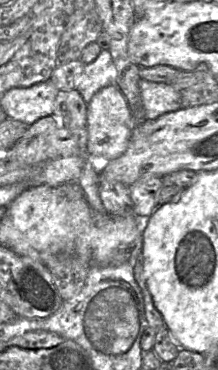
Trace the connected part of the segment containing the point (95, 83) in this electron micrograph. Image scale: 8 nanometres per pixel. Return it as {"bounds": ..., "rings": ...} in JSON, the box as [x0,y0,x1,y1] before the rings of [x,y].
{"bounds":[75,49,116,103],"rings":[[[102,49],[98,57],[85,64],[82,73],[76,78],[75,89],[81,94],[86,103],[101,88],[116,84],[116,67],[109,49]]]}

